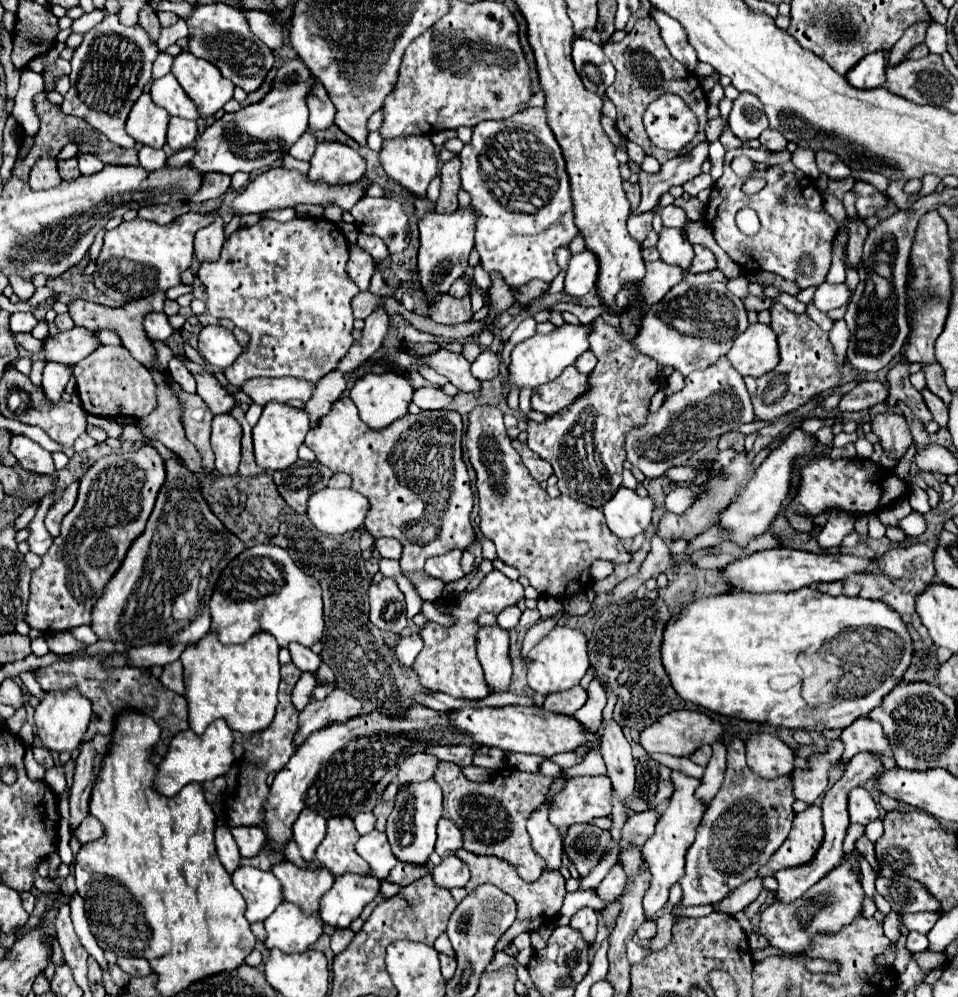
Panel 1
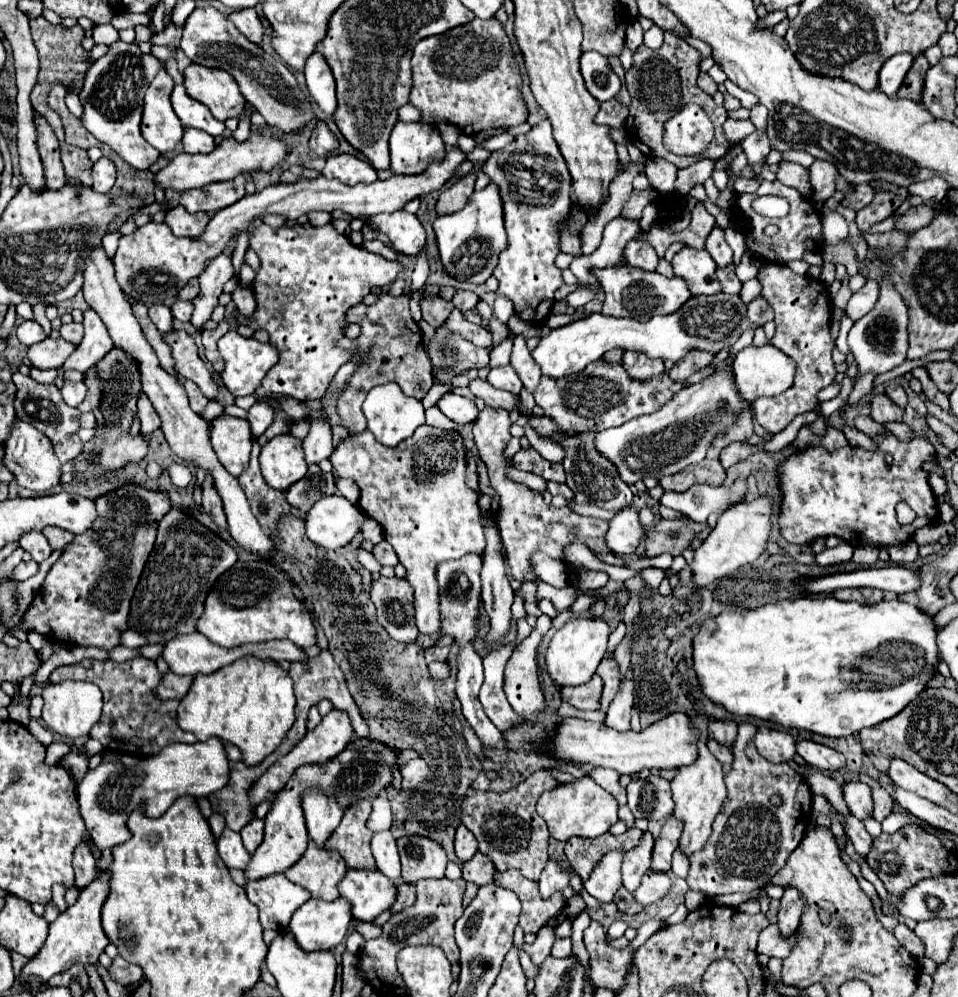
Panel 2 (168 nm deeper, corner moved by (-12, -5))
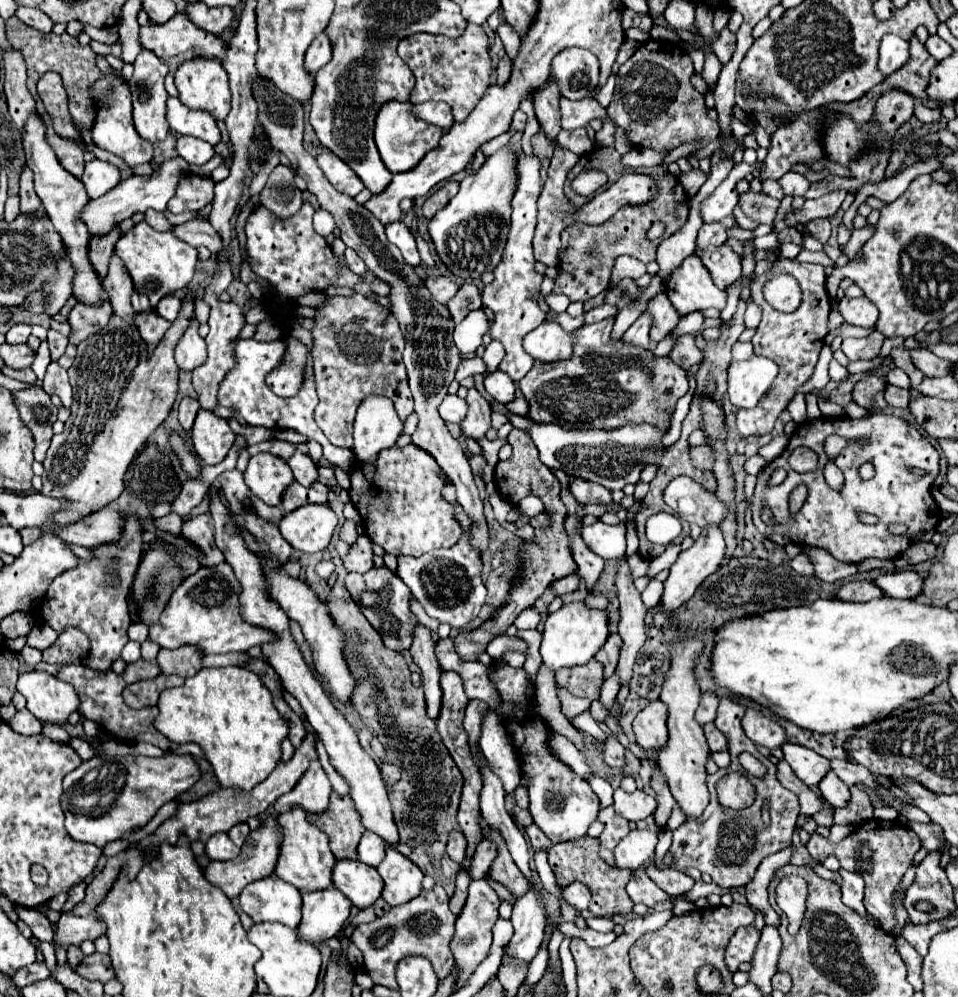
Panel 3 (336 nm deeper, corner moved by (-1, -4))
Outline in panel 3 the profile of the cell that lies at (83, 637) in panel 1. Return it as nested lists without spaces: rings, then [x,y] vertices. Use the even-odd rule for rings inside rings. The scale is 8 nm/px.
[[[131,624],[129,626],[129,640],[135,640],[135,642],[145,642],[147,640],[147,626],[145,624]]]

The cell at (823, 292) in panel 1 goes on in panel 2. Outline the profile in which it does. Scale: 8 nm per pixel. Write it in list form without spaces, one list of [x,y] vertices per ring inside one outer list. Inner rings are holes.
[[[868,281],[858,293],[854,293],[846,305],[846,313],[852,321],[862,319],[866,313],[870,313],[878,301],[880,287],[874,281]]]

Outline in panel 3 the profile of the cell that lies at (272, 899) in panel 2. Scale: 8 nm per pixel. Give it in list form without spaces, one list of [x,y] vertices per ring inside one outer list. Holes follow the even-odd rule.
[[[277,876],[255,880],[247,884],[239,896],[239,906],[253,922],[281,922],[297,928],[301,920],[301,894],[293,884]]]

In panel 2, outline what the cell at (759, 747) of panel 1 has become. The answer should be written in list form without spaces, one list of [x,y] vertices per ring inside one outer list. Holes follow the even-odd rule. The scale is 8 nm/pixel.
[[[762,725],[756,731],[754,743],[758,747],[758,753],[772,763],[790,761],[796,755],[796,741],[784,729],[770,729]]]

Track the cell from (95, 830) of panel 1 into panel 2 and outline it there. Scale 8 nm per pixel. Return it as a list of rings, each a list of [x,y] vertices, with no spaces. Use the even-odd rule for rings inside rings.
[[[212,737],[206,743],[170,745],[158,755],[146,757],[132,767],[106,761],[96,769],[86,771],[86,775],[78,783],[76,797],[80,805],[80,817],[84,819],[92,841],[104,851],[132,837],[126,821],[128,815],[138,807],[142,809],[144,805],[144,815],[148,817],[160,817],[178,797],[206,797],[208,793],[224,787],[224,781],[228,781],[226,751],[222,747],[222,741]]]

